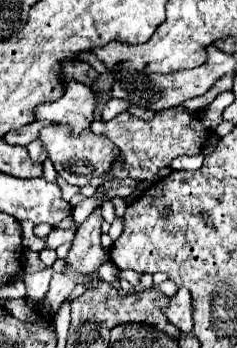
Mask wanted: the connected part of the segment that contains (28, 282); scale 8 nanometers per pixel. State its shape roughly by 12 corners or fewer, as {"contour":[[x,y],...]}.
{"contour":[[52,267],[26,275],[26,297],[42,301],[48,293]]}

